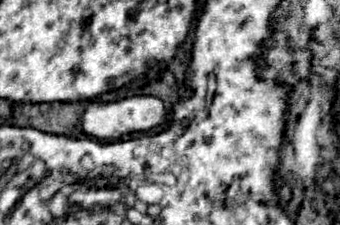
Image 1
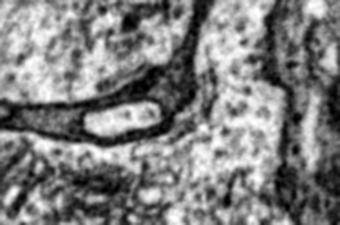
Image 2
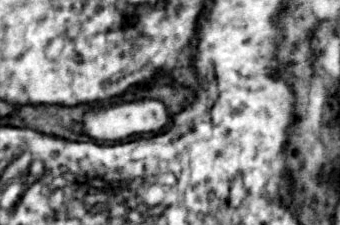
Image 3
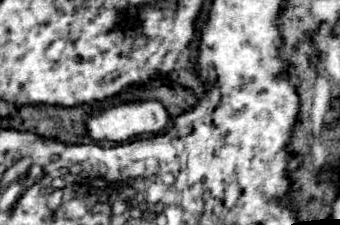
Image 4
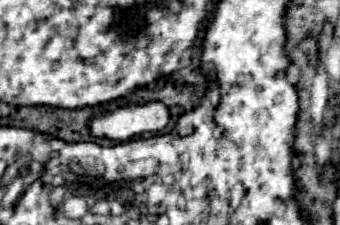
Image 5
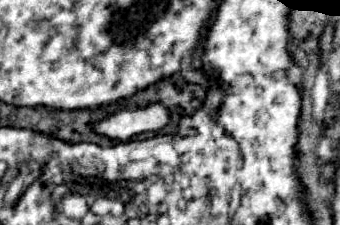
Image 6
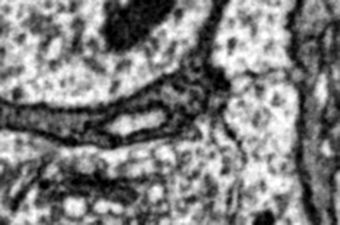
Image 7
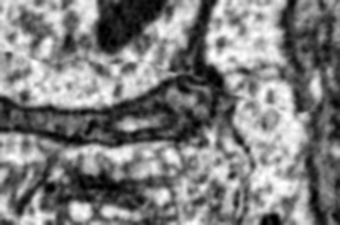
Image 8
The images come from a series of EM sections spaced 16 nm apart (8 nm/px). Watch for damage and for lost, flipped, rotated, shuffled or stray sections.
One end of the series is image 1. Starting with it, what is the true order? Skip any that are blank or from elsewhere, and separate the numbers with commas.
1, 2, 3, 4, 5, 6, 7, 8

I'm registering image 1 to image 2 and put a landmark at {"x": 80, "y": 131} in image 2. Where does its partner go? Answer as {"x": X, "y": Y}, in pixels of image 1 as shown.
{"x": 81, "y": 130}

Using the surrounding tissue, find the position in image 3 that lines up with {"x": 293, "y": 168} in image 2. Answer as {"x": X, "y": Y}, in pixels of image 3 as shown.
{"x": 292, "y": 170}

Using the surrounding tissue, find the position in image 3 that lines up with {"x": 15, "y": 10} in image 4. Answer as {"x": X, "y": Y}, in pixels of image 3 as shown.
{"x": 11, "y": 5}

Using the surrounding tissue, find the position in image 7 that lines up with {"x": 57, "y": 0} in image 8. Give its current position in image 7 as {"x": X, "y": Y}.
{"x": 66, "y": 1}

